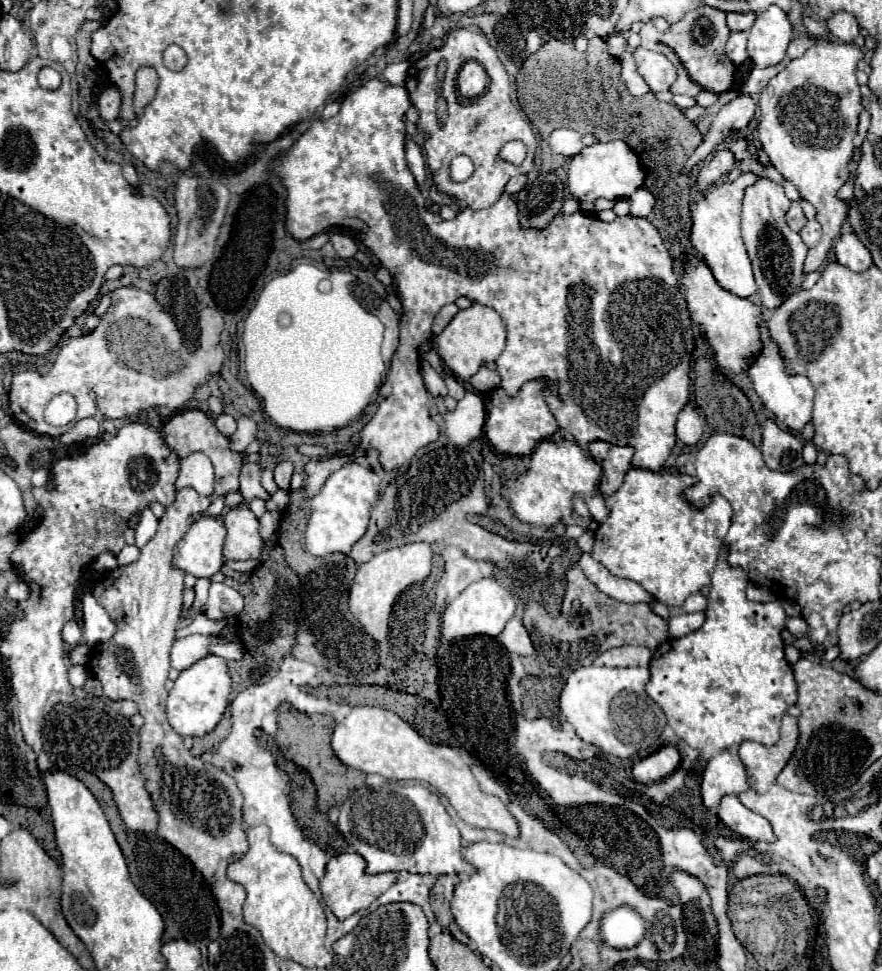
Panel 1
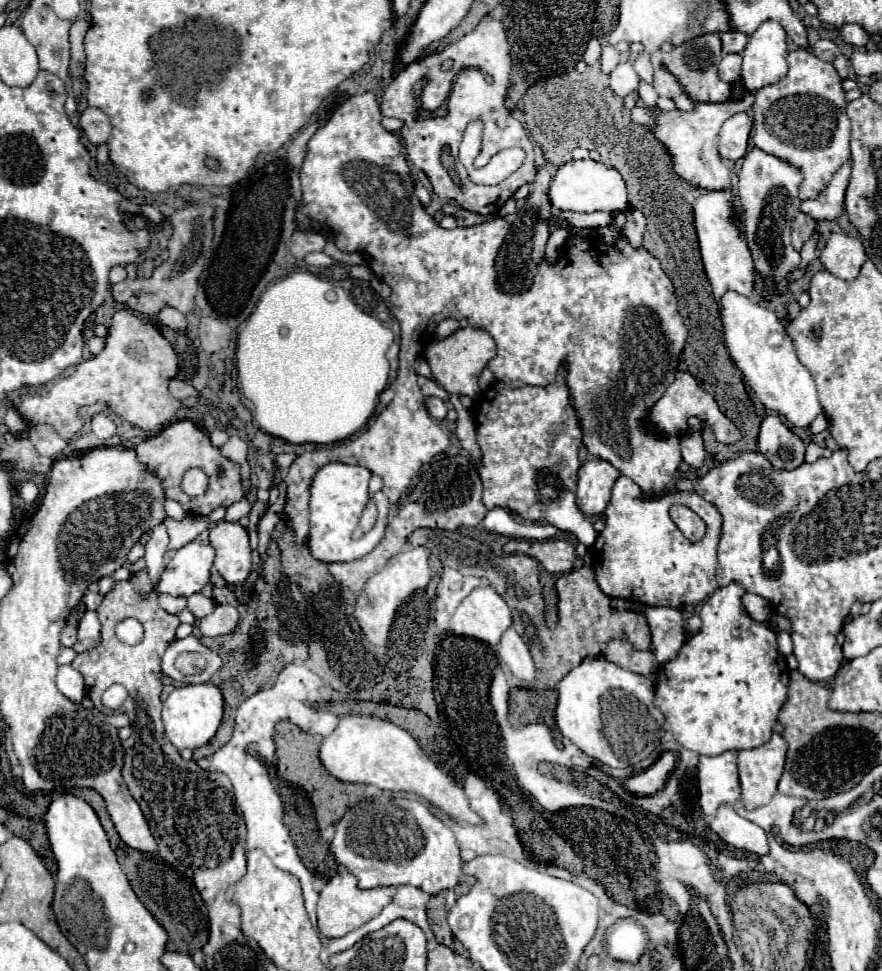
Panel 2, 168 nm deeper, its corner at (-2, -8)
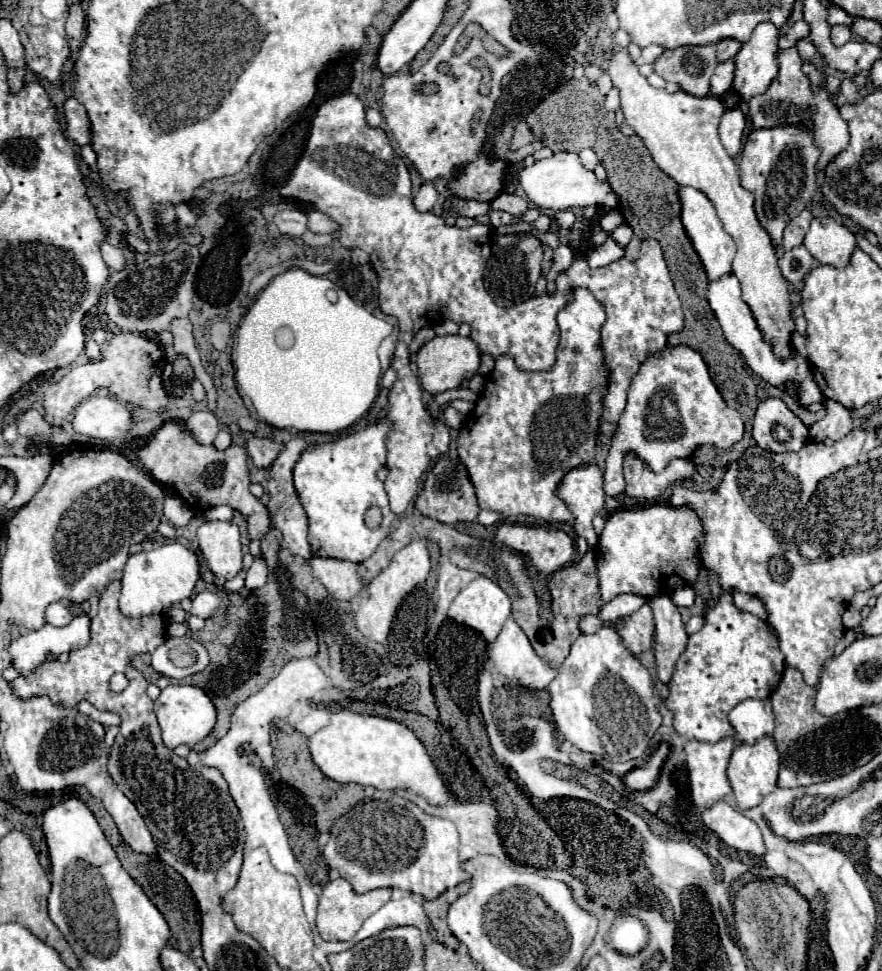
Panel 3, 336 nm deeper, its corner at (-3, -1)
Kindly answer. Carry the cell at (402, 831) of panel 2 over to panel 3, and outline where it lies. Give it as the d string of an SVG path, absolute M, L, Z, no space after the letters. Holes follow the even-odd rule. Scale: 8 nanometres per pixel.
M392 795L388 801L360 801L336 819L330 841L320 846L325 845L322 855L326 863L338 869L340 877L350 881L356 893L378 887L400 887L420 893L424 899L436 899L446 889L470 879L460 867L456 825L424 813L418 805L398 795Z

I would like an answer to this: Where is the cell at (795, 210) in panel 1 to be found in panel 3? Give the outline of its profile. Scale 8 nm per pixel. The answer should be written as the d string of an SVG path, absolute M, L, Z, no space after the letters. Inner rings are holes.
M804 209L800 215L796 215L796 217L788 223L788 227L786 227L786 231L784 231L784 241L782 241L782 249L784 249L784 251L788 251L788 249L792 249L792 247L798 247L798 245L804 241L806 233L808 233L808 229L810 229L812 219L814 219L812 211L810 211L810 209Z

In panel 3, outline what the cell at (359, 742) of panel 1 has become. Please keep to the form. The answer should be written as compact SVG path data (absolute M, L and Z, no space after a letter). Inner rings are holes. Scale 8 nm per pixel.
M348 709L336 711L330 723L310 737L310 753L320 771L338 783L372 785L376 789L410 789L418 795L424 793L424 799L430 801L430 805L444 805L450 799L450 791L446 789L420 739L406 725L392 719L384 719L378 715L360 715Z

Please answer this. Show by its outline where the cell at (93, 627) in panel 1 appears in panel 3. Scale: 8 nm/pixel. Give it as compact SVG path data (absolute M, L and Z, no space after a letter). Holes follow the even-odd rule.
M86 613L74 617L72 623L66 627L44 625L40 631L28 635L18 635L18 631L12 627L12 645L10 645L12 665L22 675L32 673L36 667L44 663L48 653L58 657L60 653L70 653L74 649L88 645L88 641L90 641L90 617Z

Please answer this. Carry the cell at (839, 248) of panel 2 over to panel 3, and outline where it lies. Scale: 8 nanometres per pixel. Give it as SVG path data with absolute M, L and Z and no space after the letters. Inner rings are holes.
M818 217L806 233L804 247L820 263L842 269L850 263L850 257L858 245L856 235L834 217Z

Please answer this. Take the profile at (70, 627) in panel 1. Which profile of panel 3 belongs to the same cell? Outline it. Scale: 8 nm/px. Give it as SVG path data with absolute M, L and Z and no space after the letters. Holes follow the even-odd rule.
M52 603L46 609L46 623L54 625L54 627L66 627L70 621L72 621L72 615L62 603Z

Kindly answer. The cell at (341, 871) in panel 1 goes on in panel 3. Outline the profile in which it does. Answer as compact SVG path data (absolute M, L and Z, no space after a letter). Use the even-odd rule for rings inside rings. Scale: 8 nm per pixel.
M338 877L334 881L328 881L322 889L320 901L318 901L318 917L316 917L316 927L318 933L324 941L348 941L356 935L360 925L374 913L378 911L392 895L392 889L372 889L366 893L356 893L352 885Z

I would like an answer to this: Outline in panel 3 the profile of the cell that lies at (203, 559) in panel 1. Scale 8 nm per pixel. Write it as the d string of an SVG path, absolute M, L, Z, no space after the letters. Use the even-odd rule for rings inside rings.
M172 541L158 545L154 551L142 551L128 557L124 575L122 575L122 595L120 611L124 615L140 617L152 613L166 613L172 605L180 603L184 597L190 597L196 581L200 579L200 565L196 553L184 543Z

